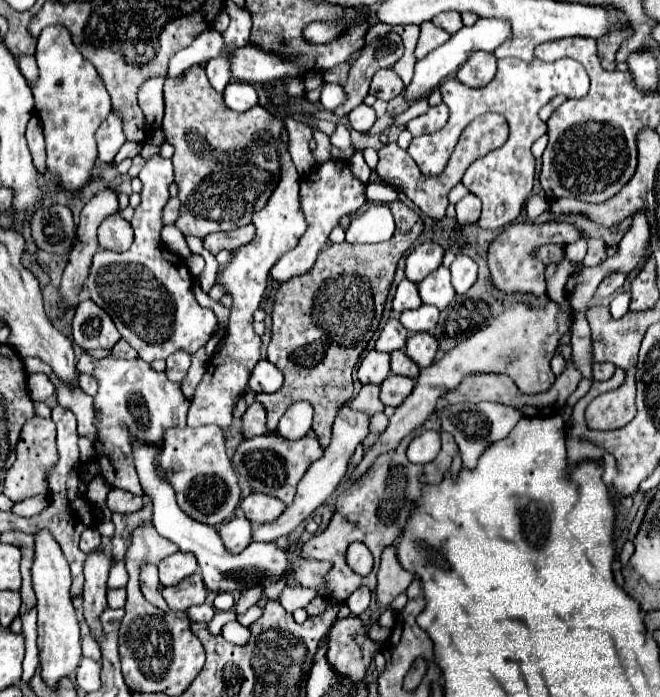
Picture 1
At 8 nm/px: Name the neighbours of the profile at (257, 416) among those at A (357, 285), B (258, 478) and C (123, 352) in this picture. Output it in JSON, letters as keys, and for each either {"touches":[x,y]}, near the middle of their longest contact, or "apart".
{"A":{"touches":[265,414]},"B":{"touches":[255,435]},"C":"apart"}

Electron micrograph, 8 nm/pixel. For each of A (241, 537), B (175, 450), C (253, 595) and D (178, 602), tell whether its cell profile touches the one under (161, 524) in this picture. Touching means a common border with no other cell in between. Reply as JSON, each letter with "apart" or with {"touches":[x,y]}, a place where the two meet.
{"A":{"touches":[225,544]},"B":{"touches":[176,496]},"C":{"touches":[253,586]},"D":{"touches":[203,580]}}

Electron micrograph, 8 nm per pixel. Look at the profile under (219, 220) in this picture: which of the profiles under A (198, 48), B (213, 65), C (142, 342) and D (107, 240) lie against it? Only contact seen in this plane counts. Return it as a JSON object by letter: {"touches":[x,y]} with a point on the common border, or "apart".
{"A":{"touches":[185,70]},"B":{"touches":[209,83]},"C":{"touches":[172,171]},"D":"apart"}

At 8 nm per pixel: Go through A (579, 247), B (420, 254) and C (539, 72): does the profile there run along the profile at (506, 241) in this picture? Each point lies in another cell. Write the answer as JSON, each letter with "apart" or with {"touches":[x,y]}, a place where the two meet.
{"A":{"touches":[575,241]},"B":"apart","C":{"touches":[508,224]}}

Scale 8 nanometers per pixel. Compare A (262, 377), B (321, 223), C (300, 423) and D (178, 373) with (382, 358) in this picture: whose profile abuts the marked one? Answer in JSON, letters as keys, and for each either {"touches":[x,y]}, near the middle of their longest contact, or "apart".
{"A":"apart","B":"apart","C":"apart","D":"apart"}

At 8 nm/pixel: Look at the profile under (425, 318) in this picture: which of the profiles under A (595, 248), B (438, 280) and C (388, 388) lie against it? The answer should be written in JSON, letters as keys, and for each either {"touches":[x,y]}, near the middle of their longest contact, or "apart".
{"A":"apart","B":{"touches":[433,305]},"C":"apart"}

